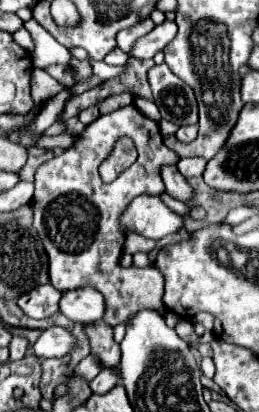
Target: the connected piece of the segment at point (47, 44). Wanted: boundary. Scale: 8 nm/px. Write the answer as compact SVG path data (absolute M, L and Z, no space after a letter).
M36 19L26 21L24 27L30 31L30 35L34 37L34 43L36 43L36 49L32 53L36 69L46 69L52 63L68 65L68 61L72 59L70 51L64 49L64 45L60 45L50 33L46 33L46 29L36 23Z

